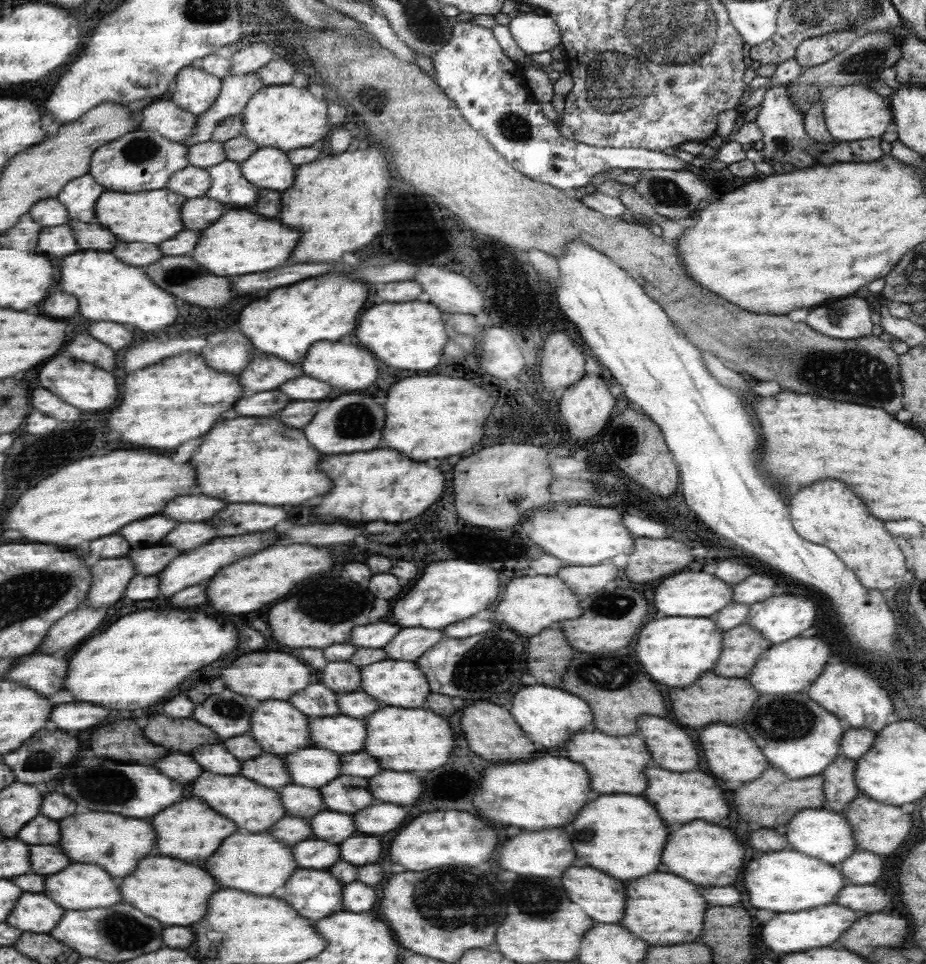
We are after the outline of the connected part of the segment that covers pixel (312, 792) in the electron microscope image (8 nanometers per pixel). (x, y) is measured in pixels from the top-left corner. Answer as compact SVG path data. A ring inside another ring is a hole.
M292 782L288 788L280 787L280 798L288 815L310 819L324 809L321 792L316 788L308 788Z

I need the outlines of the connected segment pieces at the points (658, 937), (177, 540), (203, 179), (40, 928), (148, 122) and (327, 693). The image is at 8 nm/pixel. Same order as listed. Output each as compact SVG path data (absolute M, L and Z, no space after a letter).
M654 872L628 884L628 916L624 916L624 926L642 940L648 940L648 944L670 946L694 942L702 936L706 908L708 904L696 884L676 874Z
M182 522L164 538L164 542L168 546L178 548L178 550L192 550L192 548L198 548L202 544L208 544L214 536L216 536L216 530L210 524Z
M189 164L183 171L178 171L171 176L167 188L188 199L200 198L211 188L211 175L207 169Z
M24 892L24 896L20 896L20 904L16 904L16 914L12 914L10 924L24 932L48 934L50 930L54 931L62 914L64 908L48 896Z
M158 98L154 104L144 108L140 128L159 132L168 140L182 143L193 136L198 122L199 115L184 110L170 98Z
M310 684L304 692L298 692L290 700L300 708L300 712L308 712L308 716L336 716L340 714L336 704L336 694L324 684Z

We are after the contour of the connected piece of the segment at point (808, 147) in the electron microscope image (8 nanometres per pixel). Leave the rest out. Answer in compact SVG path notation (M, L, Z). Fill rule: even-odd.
M772 85L761 102L760 110L755 120L762 130L762 150L750 149L746 152L748 160L766 162L774 168L776 174L792 172L792 168L810 168L814 164L830 166L837 162L874 162L885 155L880 149L881 138L870 138L854 142L836 141L826 144L811 138L806 130L806 116L802 109L796 108L791 99L791 91L786 85Z

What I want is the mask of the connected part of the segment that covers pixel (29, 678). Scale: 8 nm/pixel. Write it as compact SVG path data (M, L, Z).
M48 654L32 656L16 664L6 678L28 684L28 688L36 688L36 692L44 696L52 696L62 690L62 682L68 676L68 662L68 658L54 658Z

